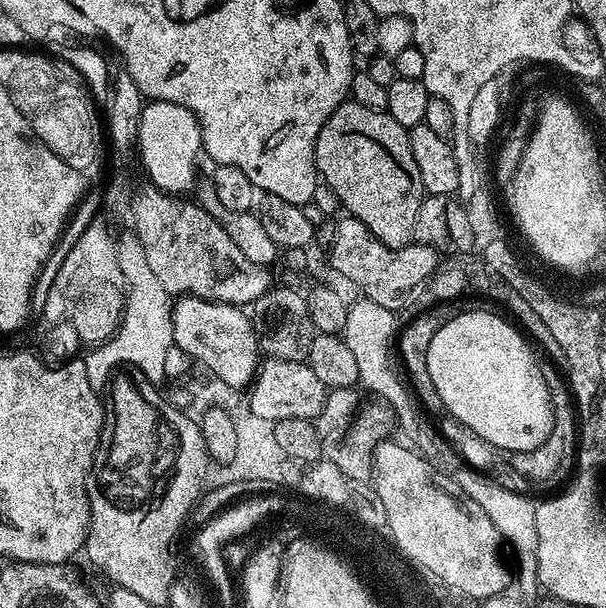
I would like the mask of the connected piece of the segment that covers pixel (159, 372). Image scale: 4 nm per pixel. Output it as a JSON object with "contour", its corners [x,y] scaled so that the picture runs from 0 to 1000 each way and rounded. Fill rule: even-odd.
{"contour":[[[224,398],[200,401],[193,411],[195,438],[206,462],[205,518],[191,546],[172,566],[155,571],[139,587],[144,622],[150,635],[172,640],[185,627],[201,602],[224,609],[256,635],[274,623],[269,587],[285,563],[285,503],[282,484],[256,457],[249,438],[243,434],[243,418],[236,405]]]}

